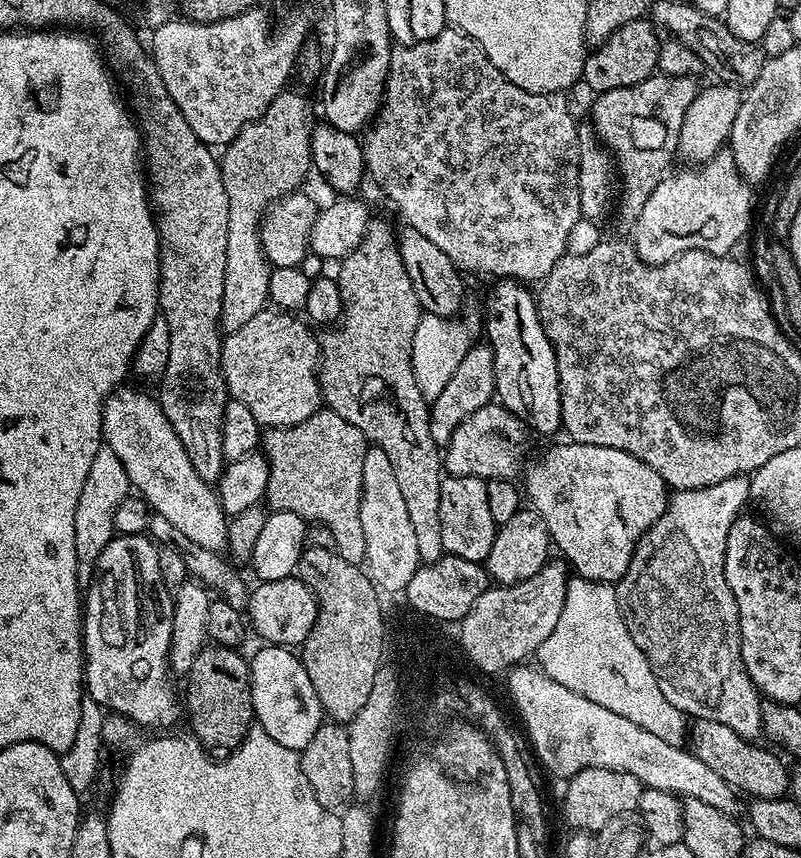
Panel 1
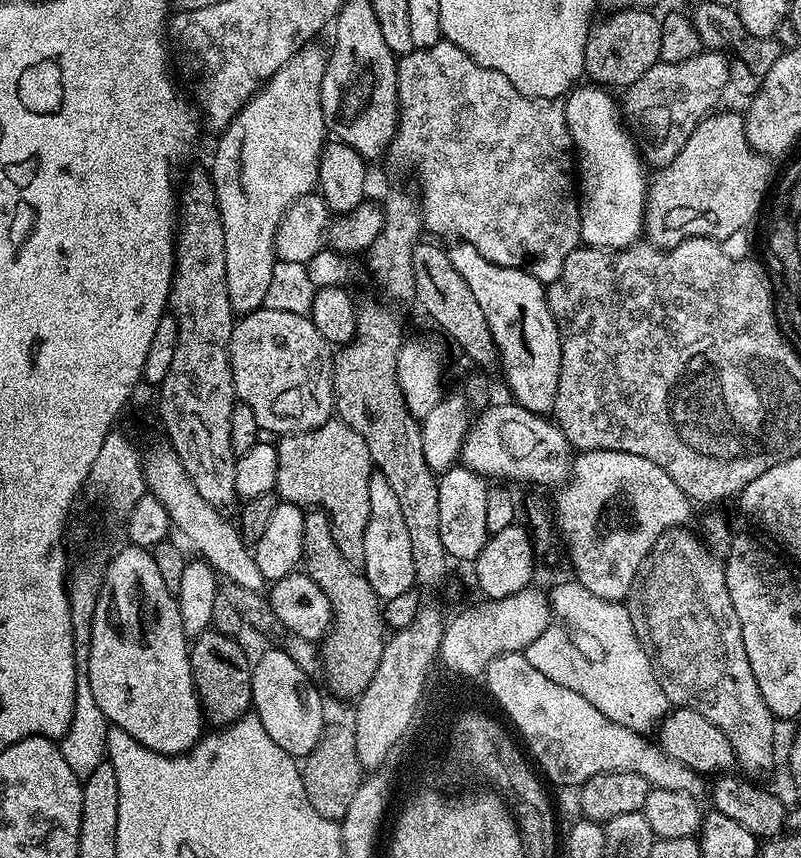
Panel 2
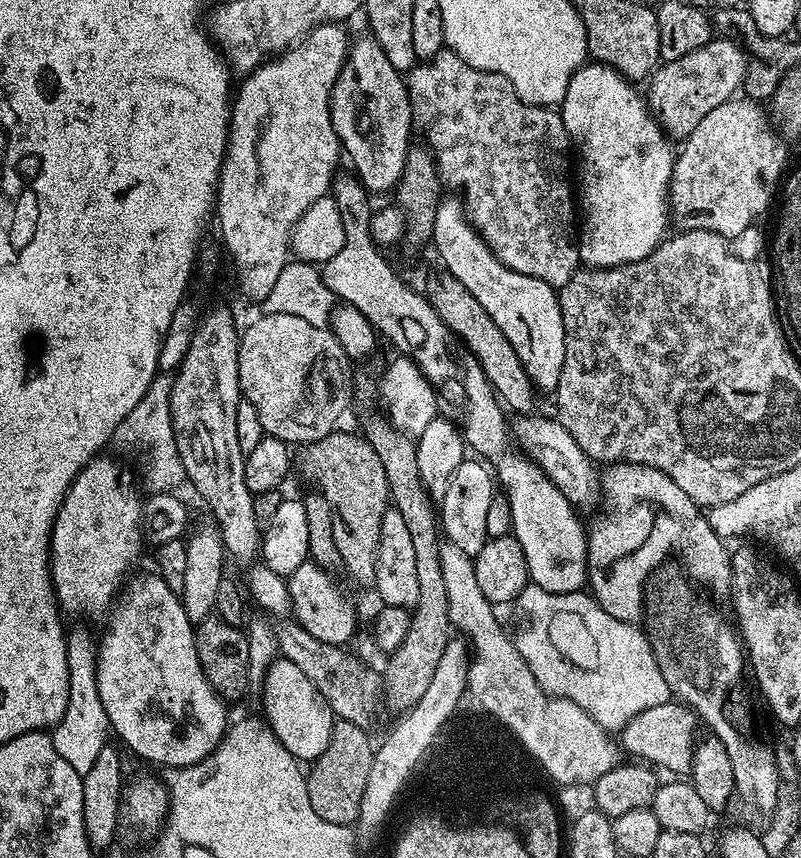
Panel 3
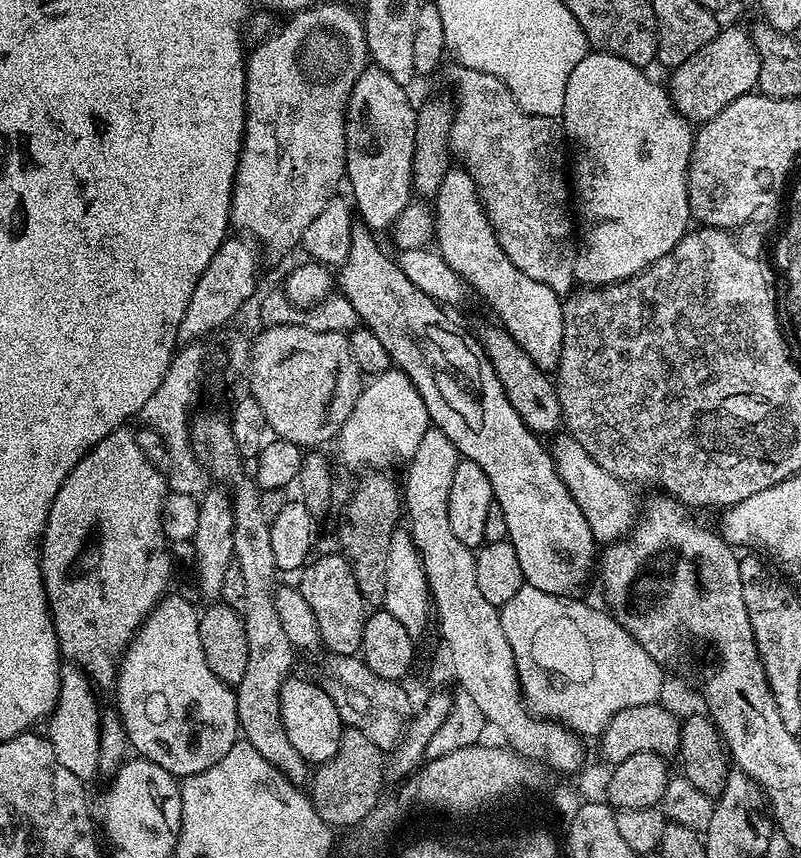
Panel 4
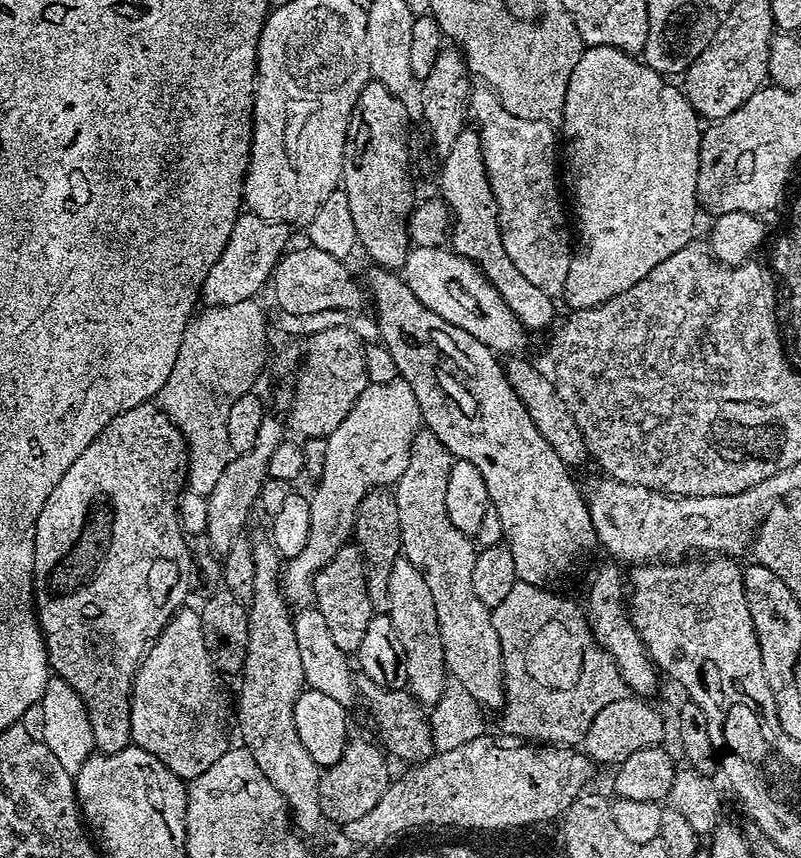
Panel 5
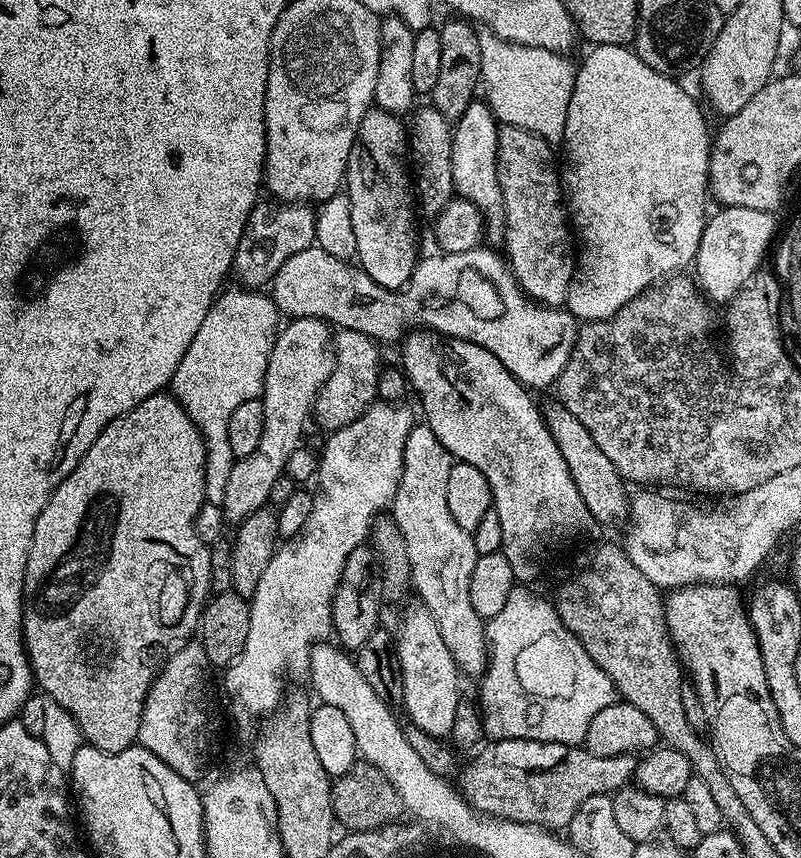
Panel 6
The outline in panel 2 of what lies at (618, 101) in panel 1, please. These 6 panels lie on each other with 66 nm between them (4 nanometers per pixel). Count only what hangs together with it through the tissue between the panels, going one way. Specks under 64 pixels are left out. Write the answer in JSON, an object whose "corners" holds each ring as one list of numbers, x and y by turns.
{"corners":[[701,50,694,58,686,58,686,62,661,62,650,66,638,82,623,89,623,119,642,141,643,159,651,167,653,164,653,169,659,170,674,162,690,134,694,134,696,127,717,107,715,104,728,84,728,64,730,60,725,53]]}

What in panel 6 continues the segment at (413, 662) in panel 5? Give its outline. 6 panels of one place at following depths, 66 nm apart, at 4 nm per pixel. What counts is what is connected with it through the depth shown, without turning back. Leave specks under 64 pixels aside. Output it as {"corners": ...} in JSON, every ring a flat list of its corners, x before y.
{"corners":[[414,602,399,617,398,629,394,636,396,657,402,666,402,707,408,711,411,727,435,738,444,738,451,733,455,715,462,703,460,680,462,673,442,639,434,614,421,602]]}

